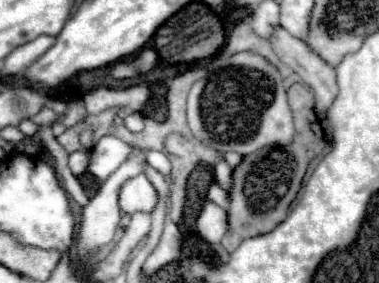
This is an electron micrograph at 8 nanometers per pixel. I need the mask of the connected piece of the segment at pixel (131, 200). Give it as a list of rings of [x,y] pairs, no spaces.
[[[138,175],[124,183],[120,191],[120,209],[132,213],[152,213],[158,203],[158,191],[152,187],[146,175]]]

